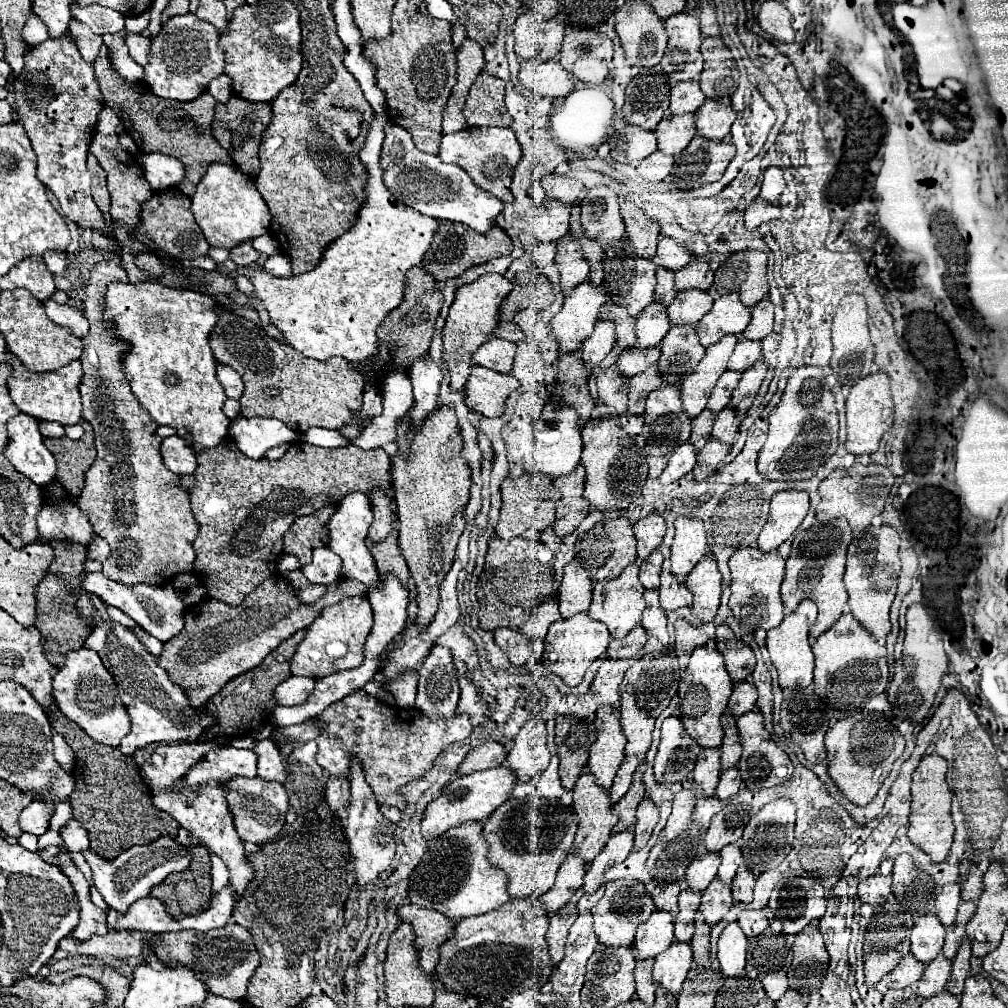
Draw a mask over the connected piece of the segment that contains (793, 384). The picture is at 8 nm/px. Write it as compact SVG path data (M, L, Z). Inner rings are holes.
M801 366L793 370L787 388L781 396L781 402L773 408L769 416L769 436L759 452L759 464L757 464L759 474L769 476L769 480L785 480L789 484L797 484L801 480L811 478L823 464L823 460L835 452L837 444L839 444L839 418L835 408L835 396L831 394L825 382L825 372L819 366Z

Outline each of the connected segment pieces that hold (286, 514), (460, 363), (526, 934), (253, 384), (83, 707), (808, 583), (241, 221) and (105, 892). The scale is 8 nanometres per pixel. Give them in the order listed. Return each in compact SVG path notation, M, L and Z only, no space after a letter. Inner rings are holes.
M227 436L223 438L215 448L205 448L197 454L197 470L195 470L195 486L189 490L189 500L191 500L191 510L199 522L199 536L195 540L195 552L197 552L197 560L195 560L195 576L199 578L199 582L207 588L207 594L215 600L221 600L221 602L227 602L231 606L239 606L245 596L249 592L253 592L267 576L275 576L277 574L277 560L281 558L281 552L283 552L283 534L289 530L289 526L293 524L295 518L299 516L309 516L313 512L317 512L319 508L323 506L329 506L329 504L339 504L347 494L351 492L363 492L363 494L369 494L373 488L381 488L389 498L393 496L393 486L391 486L391 458L389 454L383 450L383 448L375 448L375 450L363 450L363 448L357 448L357 446L343 446L343 448L321 448L321 446L313 446L313 444L293 444L289 448L289 452L281 458L281 460L267 460L267 458L261 458L261 460L253 460L253 458L247 458L239 448L237 444Z
M485 274L481 276L477 282L461 286L457 290L455 302L449 310L447 316L447 324L443 328L443 360L447 364L447 370L451 374L451 388L453 390L463 390L465 382L471 374L471 366L473 366L473 352L485 344L493 330L499 324L499 308L503 304L503 300L507 298L507 294L511 292L513 284L499 276L499 274Z
M533 896L513 898L487 914L469 916L457 924L455 936L441 946L441 962L435 974L443 980L447 990L459 992L463 996L475 996L479 1000L501 1000L501 986L505 986L507 992L523 992L531 986L543 986L553 974L553 962L545 938L547 928L549 916L543 906L543 900Z
M217 308L217 324L211 330L209 344L217 362L237 370L245 382L245 392L241 396L241 416L269 416L277 418L297 434L307 432L311 426L321 428L343 428L347 424L369 426L373 418L361 418L361 394L363 394L363 374L351 366L349 360L341 356L329 358L325 362L301 356L295 348L277 342L267 336L267 332L253 322L237 316L229 308ZM275 386L281 390L279 396L267 396L263 388Z
M81 648L77 652L69 652L65 656L65 664L53 678L53 690L59 710L69 720L79 724L95 742L117 748L121 738L129 734L131 720L119 698L117 684L113 682L113 676L107 672L95 650Z
M845 518L813 524L805 532L799 532L793 540L791 556L787 560L785 580L781 584L781 596L783 596L785 608L789 610L795 610L803 598L813 598L813 602L819 604L819 616L809 630L813 640L825 630L829 630L833 622L845 612L849 596L843 584L843 572L845 572L847 546L851 540L853 540L853 532Z
M213 162L209 164L205 176L197 184L197 190L193 194L191 212L195 214L197 224L201 226L207 242L211 246L219 248L235 248L237 244L245 240L253 240L257 236L263 236L269 232L271 214L269 208L259 194L255 180L247 174L243 174L233 164Z
M161 836L159 840L155 840L147 846L133 846L129 850L121 852L115 860L105 860L97 852L93 852L91 848L87 848L83 852L83 856L93 872L95 888L101 892L107 906L121 912L121 914L125 914L135 900L149 896L151 888L161 884L169 874L187 870L191 864L191 858L193 858L189 848L181 846L177 840L173 840L169 836Z

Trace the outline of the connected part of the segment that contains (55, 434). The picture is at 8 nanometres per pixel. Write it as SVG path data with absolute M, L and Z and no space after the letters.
M41 422L39 428L41 428L41 434L43 434L45 438L61 438L61 436L65 434L65 432L63 432L63 426L57 426L57 424L53 424L53 422Z

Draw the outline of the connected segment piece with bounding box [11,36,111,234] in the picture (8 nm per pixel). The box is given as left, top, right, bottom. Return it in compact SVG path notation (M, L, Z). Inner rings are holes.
M69 36L61 40L45 40L39 46L25 52L25 68L11 84L17 120L25 126L25 132L37 154L37 178L59 200L61 210L81 228L93 228L101 234L109 234L111 226L101 218L97 204L89 192L87 152L93 134L97 132L97 116L103 110L103 96L95 78L93 64L85 62Z

